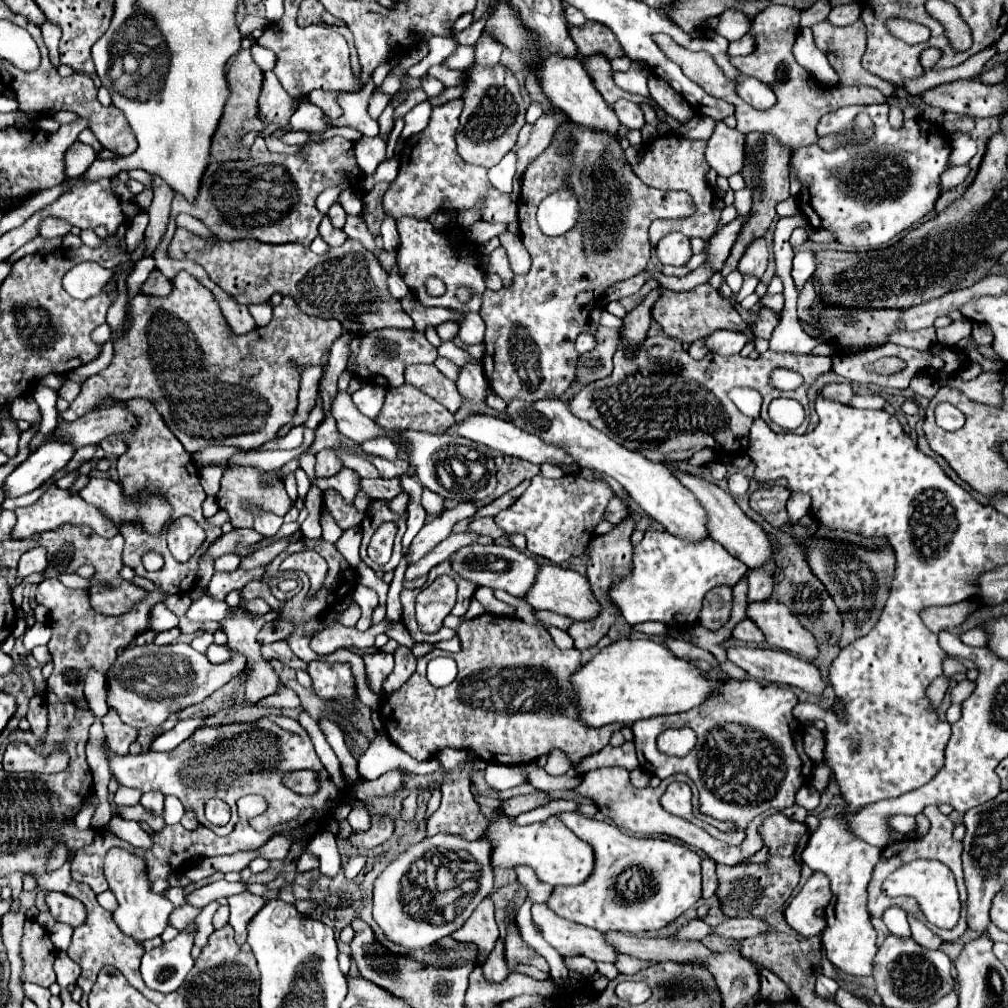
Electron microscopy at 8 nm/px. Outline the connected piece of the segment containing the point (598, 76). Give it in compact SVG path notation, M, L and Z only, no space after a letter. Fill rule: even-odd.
M595 53L593 57L585 57L583 63L585 63L585 69L587 69L589 77L593 79L597 91L603 95L603 99L605 99L609 105L613 105L617 99L629 99L629 101L633 101L633 103L637 103L637 105L647 103L647 105L653 107L653 103L651 103L649 97L631 95L631 93L627 93L627 91L623 91L621 87L615 85L615 81L613 81L613 69L611 69L609 59L607 59L605 55Z

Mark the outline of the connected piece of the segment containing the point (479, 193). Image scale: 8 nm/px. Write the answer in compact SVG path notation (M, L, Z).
M453 99L441 107L433 107L431 121L429 125L409 137L405 141L405 147L401 151L399 159L399 175L391 183L389 191L385 193L383 207L385 213L391 213L395 219L399 217L417 217L417 219L427 219L433 213L439 211L465 211L473 207L479 199L485 197L485 211L483 211L483 221L489 223L515 223L517 221L517 207L513 207L509 195L497 191L489 179L487 179L487 169L469 165L461 159L457 153L455 145L455 131L459 125L459 115L461 115L463 101Z

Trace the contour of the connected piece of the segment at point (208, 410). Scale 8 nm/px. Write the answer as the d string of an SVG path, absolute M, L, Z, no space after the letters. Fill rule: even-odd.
M189 273L177 275L169 297L135 295L129 301L129 319L131 327L123 339L115 343L111 363L83 383L79 397L67 411L59 413L59 417L63 421L75 421L107 399L129 401L133 397L145 397L157 407L187 453L219 445L255 449L271 441L277 429L291 421L297 407L300 373L295 365L321 365L325 352L341 336L341 323L337 319L311 317L303 313L291 297L283 297L281 305L273 307L273 319L267 327L259 327L247 335L235 335L229 331L213 295L209 295L195 277L189 277Z

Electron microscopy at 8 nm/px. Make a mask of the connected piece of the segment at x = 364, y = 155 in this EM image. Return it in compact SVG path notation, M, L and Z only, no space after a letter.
M361 137L355 143L355 159L357 165L367 173L373 175L377 165L385 159L385 143L381 137Z

